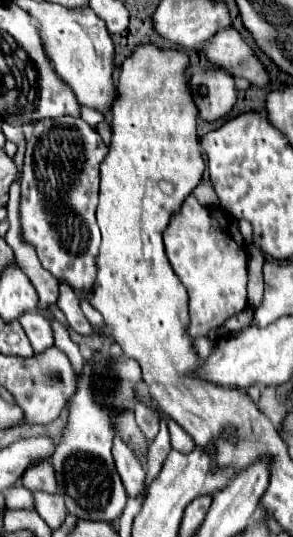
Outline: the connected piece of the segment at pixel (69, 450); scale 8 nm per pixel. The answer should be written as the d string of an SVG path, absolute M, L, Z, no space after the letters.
M95 350L93 356L85 360L83 372L77 374L77 390L67 400L67 422L51 462L39 460L39 464L31 464L23 472L21 484L29 490L45 490L51 494L57 492L59 486L59 494L65 498L67 510L81 520L117 520L125 508L127 494L111 456L111 440L117 434L113 420L131 408L139 384L141 370L135 360L113 360L109 354Z

